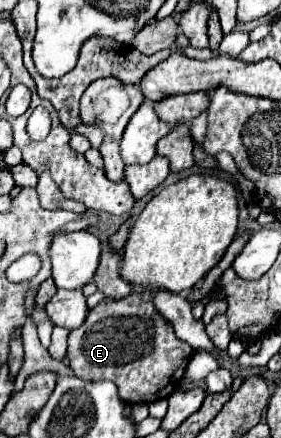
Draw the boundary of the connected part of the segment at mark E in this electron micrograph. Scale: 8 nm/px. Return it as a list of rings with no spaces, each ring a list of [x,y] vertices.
[[[135,291],[125,299],[119,299],[119,301],[103,299],[97,307],[93,307],[87,315],[87,321],[79,329],[73,329],[69,333],[67,355],[71,361],[69,367],[73,369],[77,377],[87,379],[87,381],[109,379],[117,383],[119,397],[125,403],[133,405],[133,403],[153,403],[153,401],[169,397],[177,389],[179,381],[183,379],[185,367],[189,359],[193,357],[193,347],[177,339],[177,335],[173,333],[173,327],[165,321],[165,317],[157,313],[153,303],[145,299],[145,295]]]

